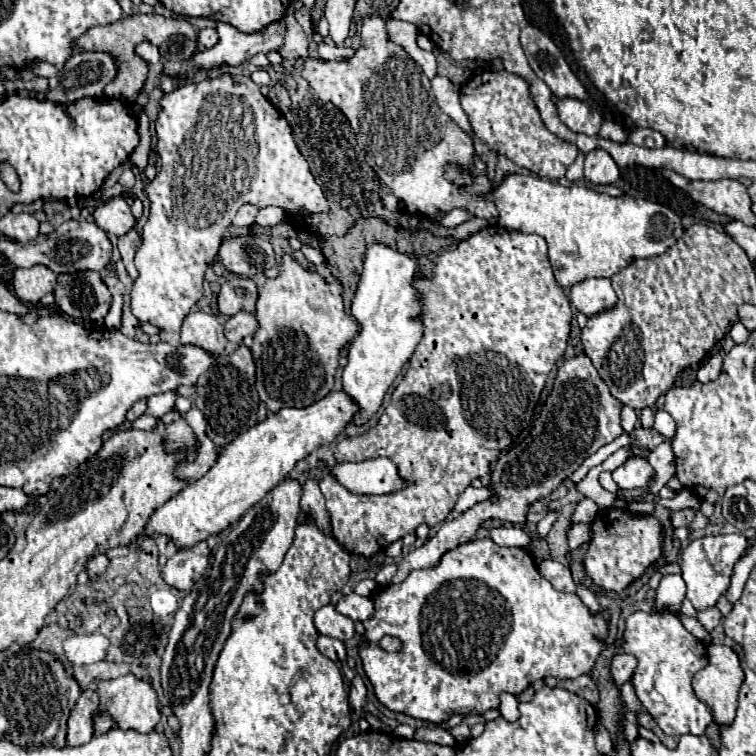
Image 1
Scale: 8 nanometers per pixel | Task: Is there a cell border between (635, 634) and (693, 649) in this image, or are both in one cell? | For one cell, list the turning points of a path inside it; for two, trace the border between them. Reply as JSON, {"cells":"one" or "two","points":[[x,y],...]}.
{"cells":"one","points":[[663,646]]}

